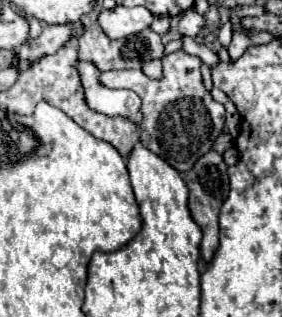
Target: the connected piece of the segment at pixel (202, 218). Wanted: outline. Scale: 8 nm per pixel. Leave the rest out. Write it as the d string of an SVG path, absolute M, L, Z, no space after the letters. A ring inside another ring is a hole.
M207 151L207 155L199 157L195 167L191 167L191 171L183 173L183 179L189 187L189 211L195 219L195 223L201 227L203 231L203 241L201 241L201 257L205 261L211 261L217 245L219 245L219 209L221 203L227 197L229 191L229 177L227 177L227 165L223 161L223 157L217 151Z

